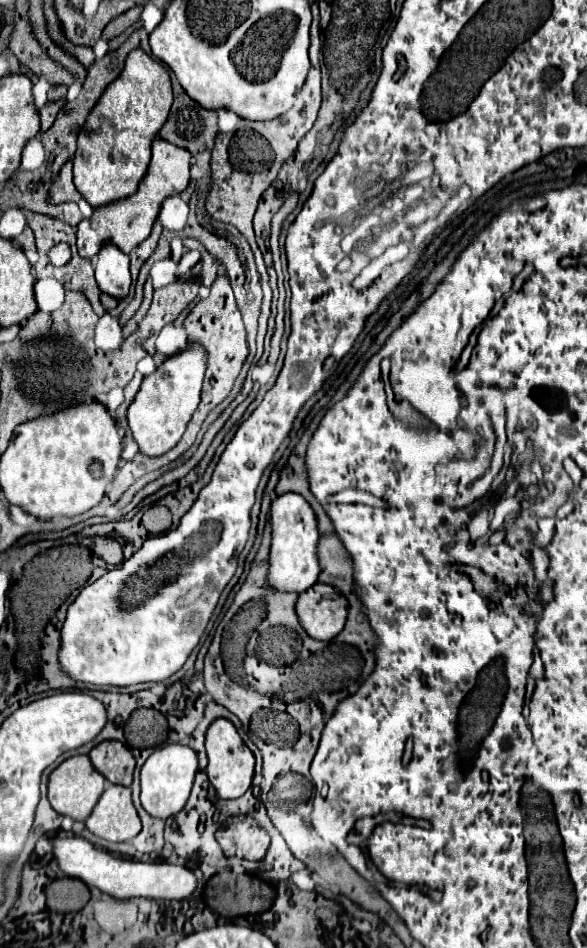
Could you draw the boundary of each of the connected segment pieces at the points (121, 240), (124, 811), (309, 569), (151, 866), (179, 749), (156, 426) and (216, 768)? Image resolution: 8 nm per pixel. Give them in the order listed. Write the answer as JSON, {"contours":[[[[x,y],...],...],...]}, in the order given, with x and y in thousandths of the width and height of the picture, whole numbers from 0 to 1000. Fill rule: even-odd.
{"contours":[[[[266,146],[259,150],[256,175],[235,200],[218,209],[164,219],[153,230],[133,236],[133,268],[140,272],[157,272],[170,266],[177,257],[198,257],[208,266],[218,268],[225,262],[232,262],[256,249],[276,211],[296,203],[310,203],[320,196],[320,192],[324,192],[324,160],[276,146]]],[[[187,827],[147,865],[147,873],[184,888],[218,888],[239,878],[239,863],[215,829]]],[[[477,521],[463,527],[457,549],[463,555],[463,574],[457,584],[457,620],[467,624],[518,624],[538,616],[545,597],[538,589],[542,557],[535,538],[511,521]]],[[[92,884],[92,903],[102,911],[102,918],[112,924],[143,928],[153,937],[167,937],[177,943],[187,943],[204,949],[218,947],[266,947],[266,949],[313,949],[334,937],[334,924],[317,914],[293,914],[276,909],[235,909],[208,903],[194,903],[181,897],[164,895],[150,886],[126,884]]],[[[293,783],[286,787],[259,793],[259,797],[245,804],[242,814],[239,814],[242,852],[256,861],[266,861],[266,863],[276,863],[276,865],[300,861],[313,852],[313,848],[324,840],[324,831],[327,831],[334,814],[337,814],[337,797],[320,785]]],[[[324,361],[310,371],[283,378],[256,397],[245,399],[228,424],[218,430],[218,447],[242,479],[273,481],[303,468],[330,432],[341,426],[351,386],[354,380],[348,367],[334,361]]],[[[371,757],[358,764],[351,772],[351,793],[354,793],[354,823],[368,831],[371,840],[382,844],[399,844],[409,842],[429,827],[433,819],[433,795],[426,789],[412,783],[409,774],[402,772],[399,764],[385,757]]]]}

